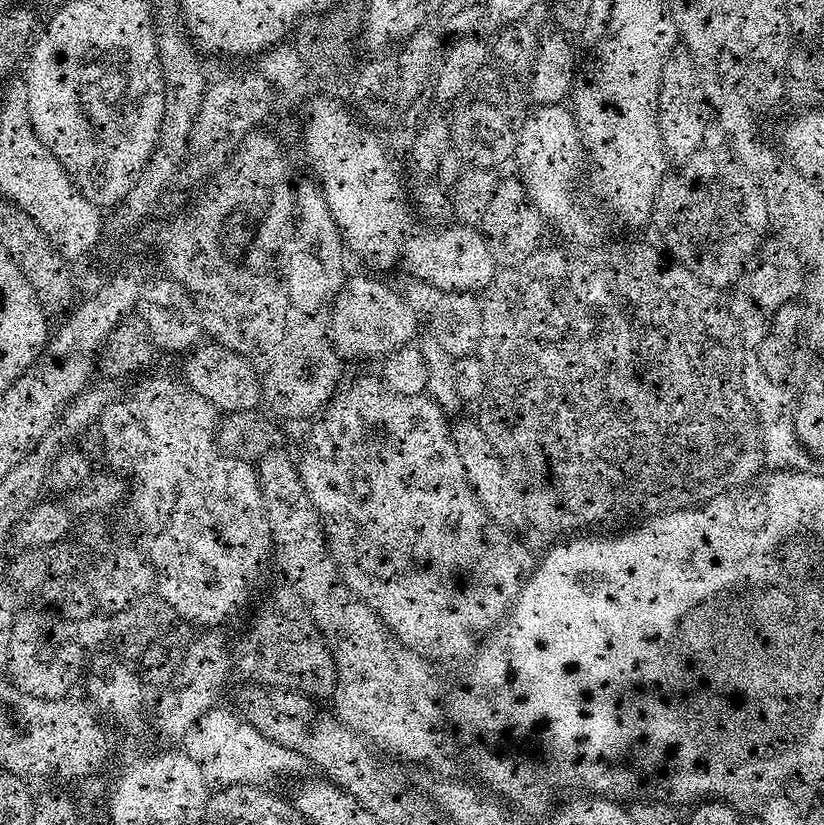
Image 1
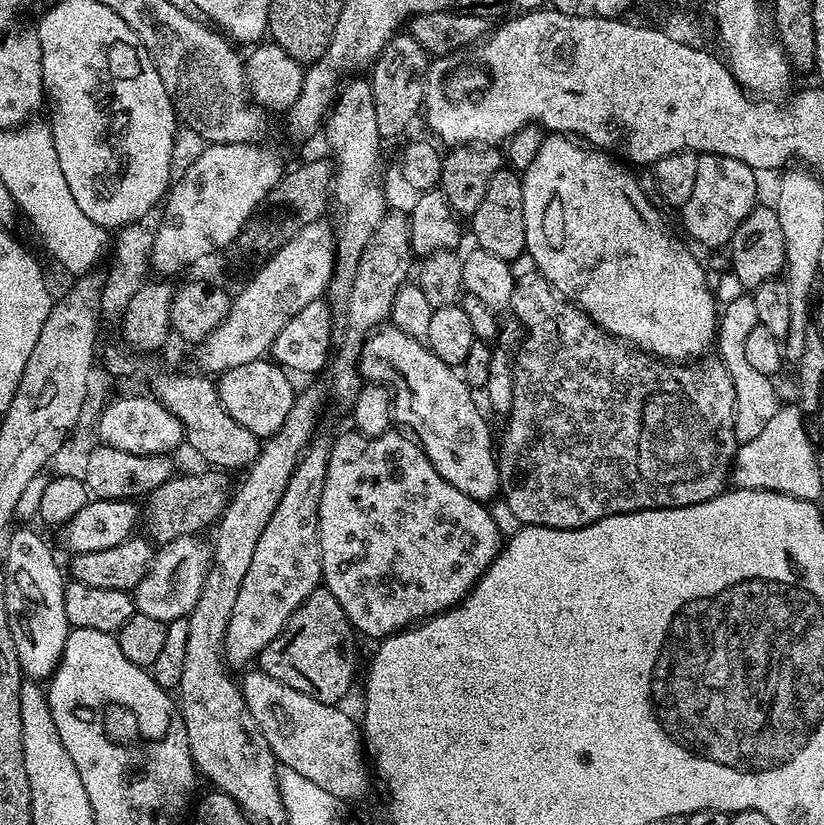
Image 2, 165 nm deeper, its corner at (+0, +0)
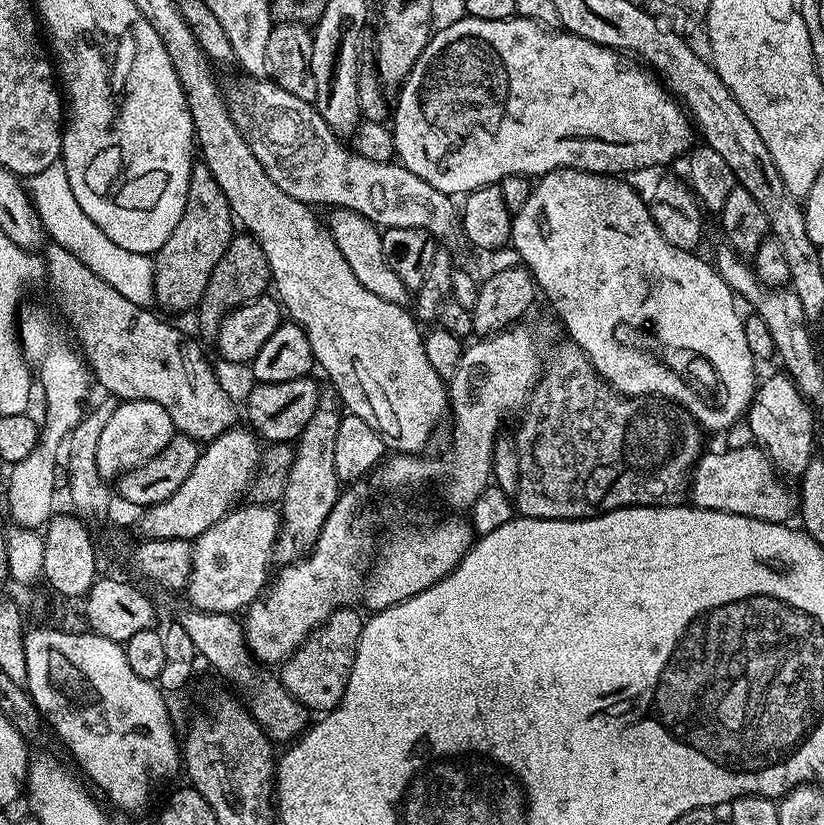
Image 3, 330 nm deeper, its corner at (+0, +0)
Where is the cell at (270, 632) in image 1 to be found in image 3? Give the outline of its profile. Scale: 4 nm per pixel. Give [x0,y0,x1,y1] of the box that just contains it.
[280,606,364,713]

